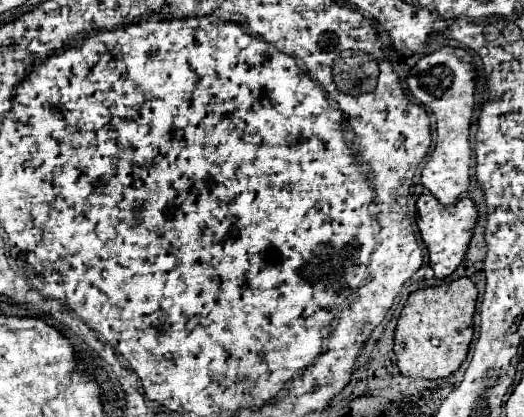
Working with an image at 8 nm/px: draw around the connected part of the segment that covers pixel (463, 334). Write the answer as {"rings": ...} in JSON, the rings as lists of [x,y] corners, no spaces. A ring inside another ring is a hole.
{"rings":[[[459,277],[449,285],[437,285],[437,287],[427,287],[419,289],[409,295],[401,317],[397,321],[397,331],[395,331],[395,357],[397,357],[397,367],[405,377],[421,377],[421,379],[441,379],[449,377],[455,373],[461,363],[467,357],[471,339],[473,339],[473,315],[475,315],[475,303],[477,303],[477,287],[469,277]],[[433,339],[439,339],[441,345],[435,347]]]}

